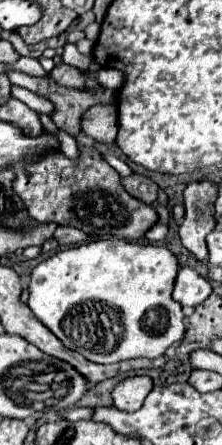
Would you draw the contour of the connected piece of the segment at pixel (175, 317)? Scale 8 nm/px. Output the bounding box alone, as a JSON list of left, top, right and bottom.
[31,238,185,364]

